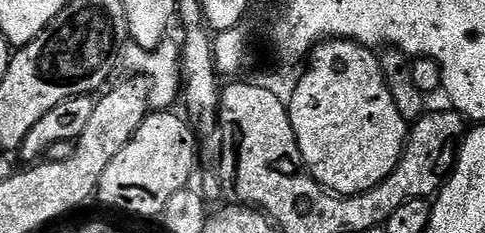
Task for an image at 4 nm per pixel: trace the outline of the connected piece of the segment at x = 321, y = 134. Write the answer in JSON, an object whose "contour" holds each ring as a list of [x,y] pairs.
{"contour":[[[332,38],[323,40],[315,45],[311,50],[309,59],[306,61],[307,69],[303,72],[303,77],[299,80],[299,85],[291,92],[291,100],[286,101],[287,113],[289,114],[289,122],[293,122],[293,130],[297,138],[297,146],[303,155],[303,163],[307,165],[307,171],[319,185],[328,188],[337,196],[360,196],[362,192],[373,190],[373,186],[377,186],[381,182],[385,182],[385,178],[389,178],[389,174],[393,174],[393,170],[397,166],[397,162],[401,158],[404,146],[407,145],[409,135],[409,121],[401,118],[401,110],[397,110],[397,102],[393,102],[393,94],[387,85],[387,79],[383,73],[383,67],[376,55],[368,45],[359,44],[356,40],[341,40]]]}

